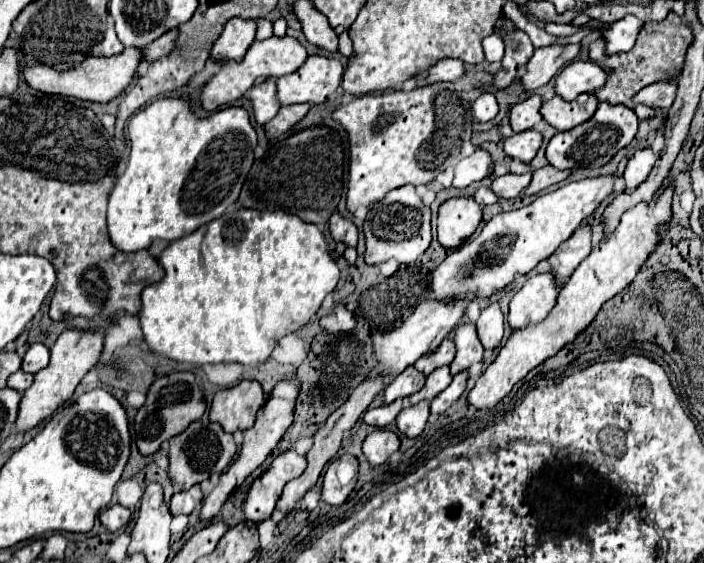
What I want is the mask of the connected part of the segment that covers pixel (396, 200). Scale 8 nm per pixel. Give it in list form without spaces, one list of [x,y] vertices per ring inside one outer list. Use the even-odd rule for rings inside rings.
[[[413,185],[399,187],[391,193],[387,193],[379,203],[371,205],[363,231],[367,239],[367,251],[365,251],[365,263],[377,265],[385,263],[389,259],[397,259],[403,265],[409,265],[417,261],[425,249],[431,243],[431,211],[423,205]]]

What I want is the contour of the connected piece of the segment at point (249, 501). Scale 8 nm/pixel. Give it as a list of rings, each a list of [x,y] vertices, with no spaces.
[[[293,449],[281,453],[271,463],[271,467],[259,479],[253,481],[243,505],[245,519],[249,523],[269,519],[275,509],[275,503],[281,497],[285,483],[299,477],[305,471],[305,467],[307,467],[305,457],[297,455]]]

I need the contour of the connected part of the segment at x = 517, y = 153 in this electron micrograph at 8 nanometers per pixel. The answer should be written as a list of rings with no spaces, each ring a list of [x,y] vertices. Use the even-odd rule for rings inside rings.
[[[529,129],[519,135],[507,137],[503,149],[509,157],[515,157],[515,159],[521,159],[523,163],[529,163],[537,155],[541,143],[543,143],[543,135],[535,129]]]

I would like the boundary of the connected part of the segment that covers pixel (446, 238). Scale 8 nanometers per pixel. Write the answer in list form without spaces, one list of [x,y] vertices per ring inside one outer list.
[[[473,197],[449,199],[439,207],[437,239],[445,249],[459,247],[481,223],[481,207]]]

